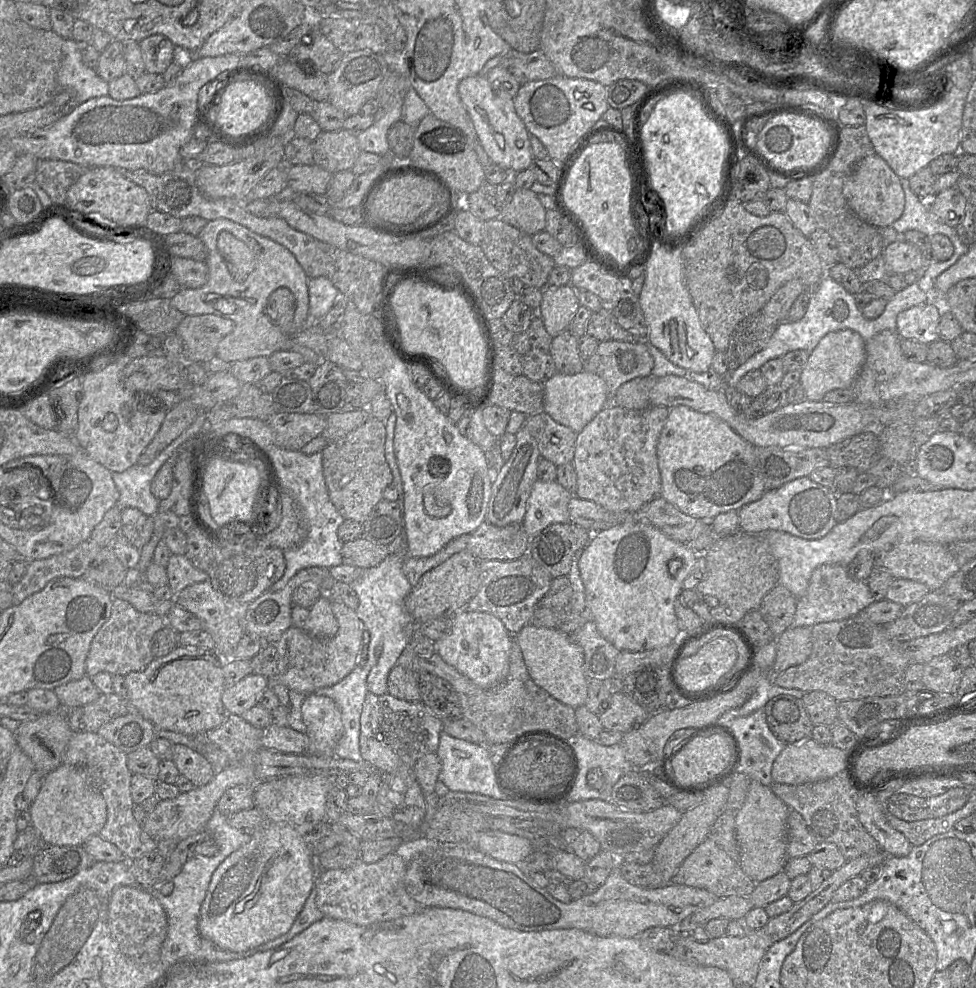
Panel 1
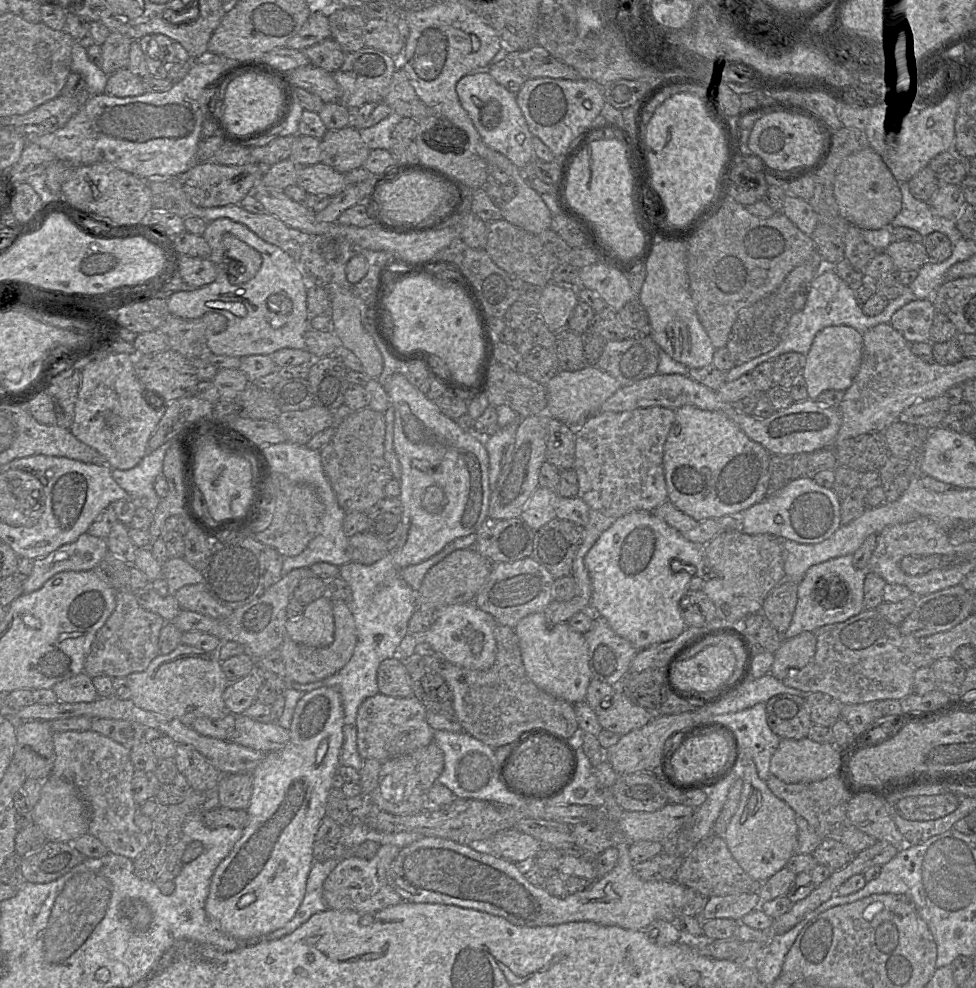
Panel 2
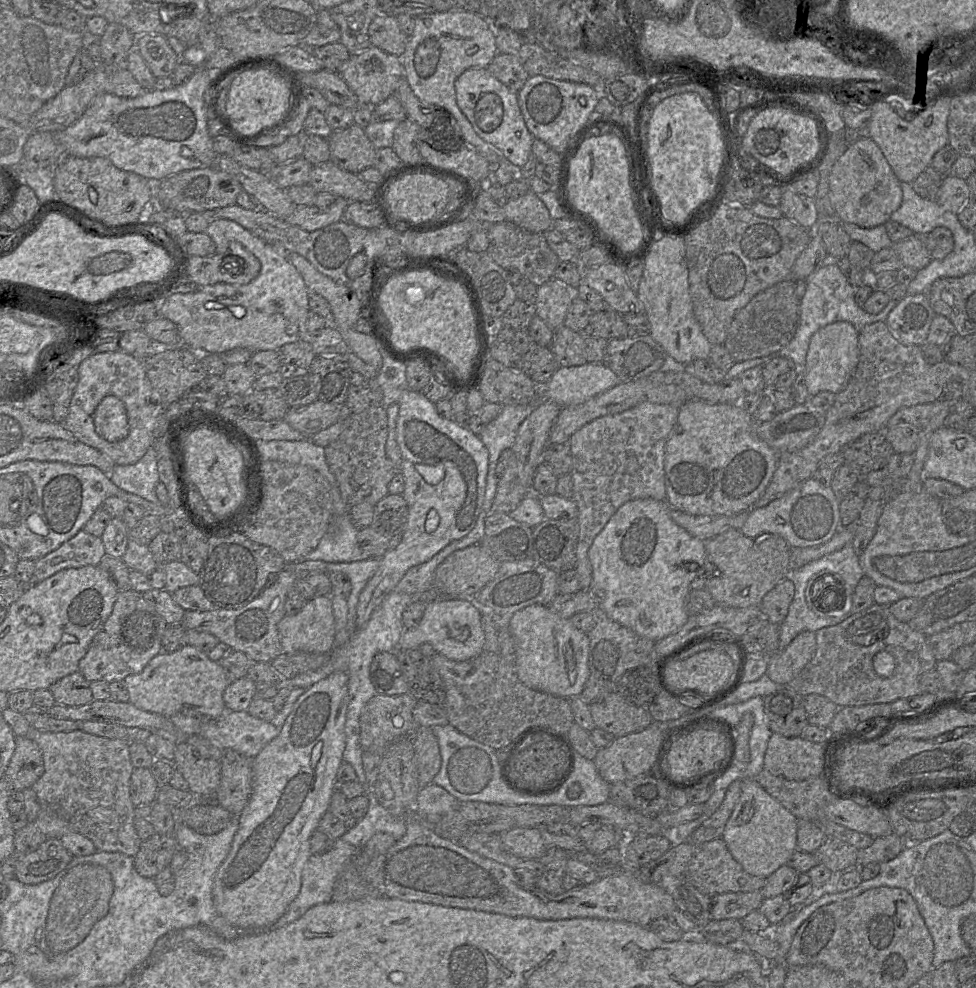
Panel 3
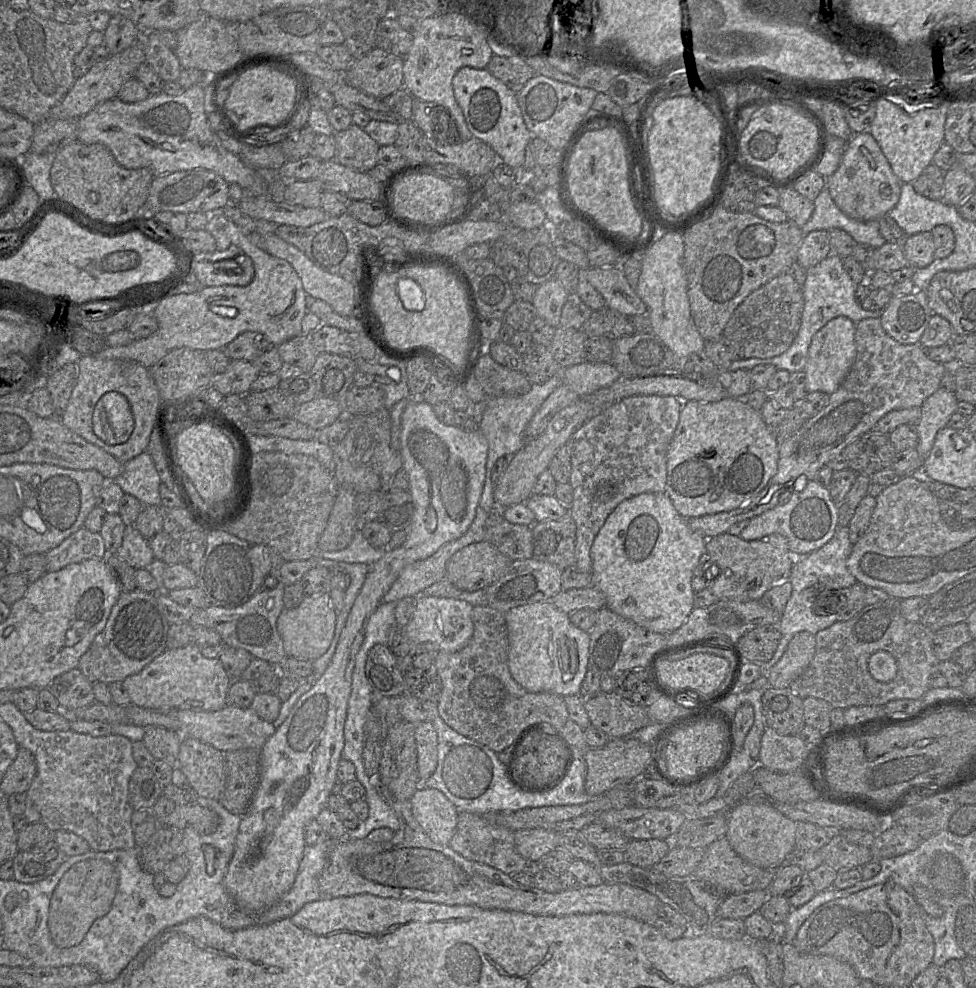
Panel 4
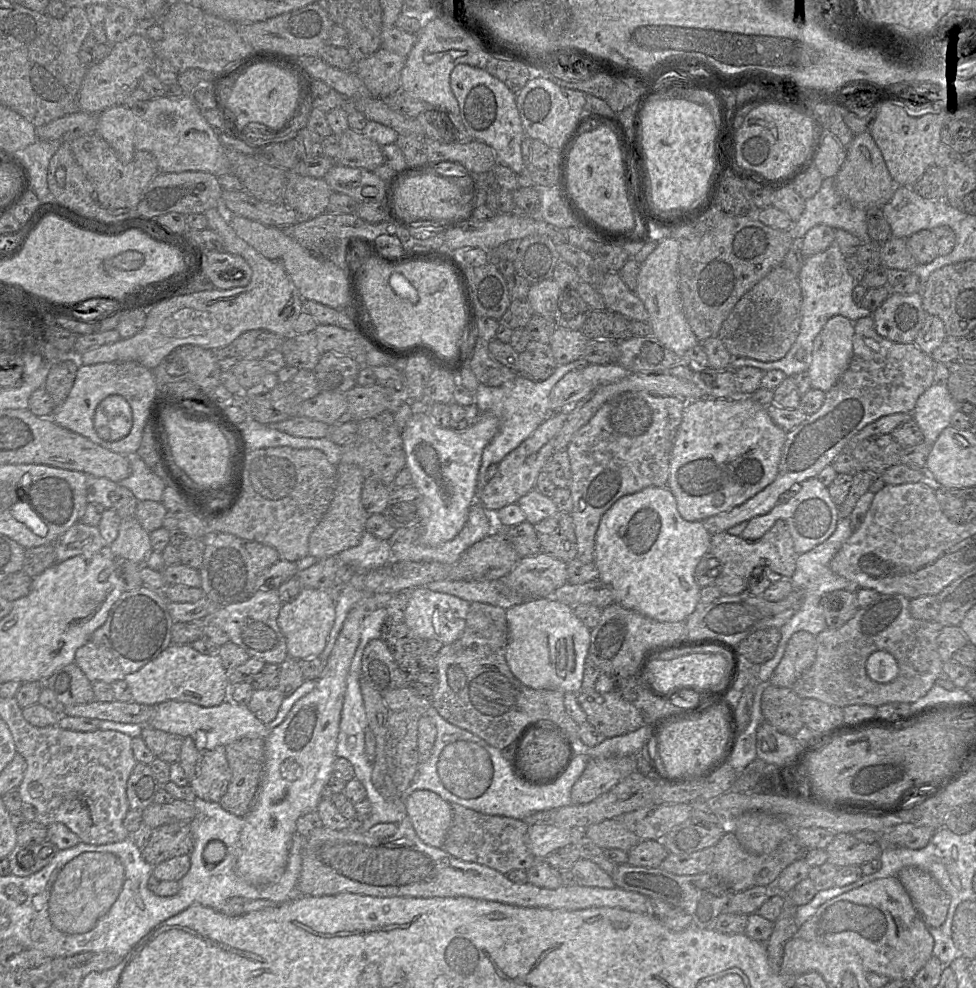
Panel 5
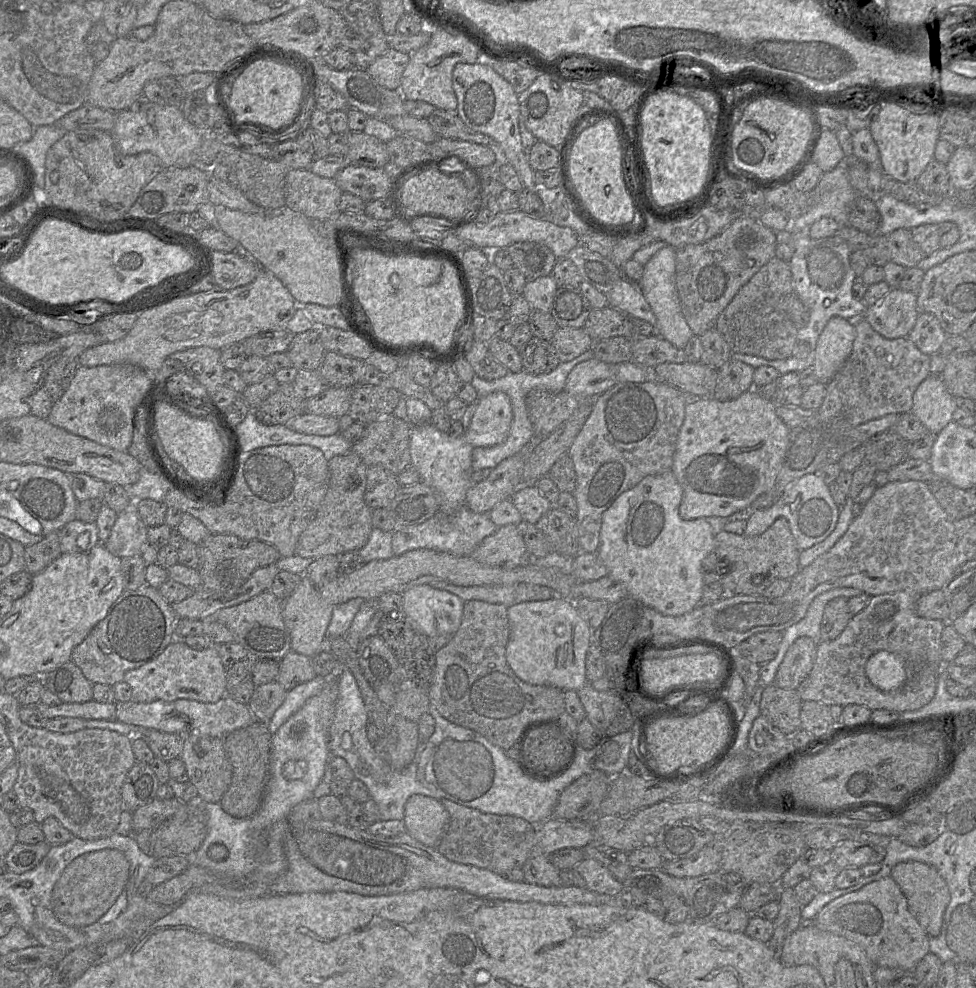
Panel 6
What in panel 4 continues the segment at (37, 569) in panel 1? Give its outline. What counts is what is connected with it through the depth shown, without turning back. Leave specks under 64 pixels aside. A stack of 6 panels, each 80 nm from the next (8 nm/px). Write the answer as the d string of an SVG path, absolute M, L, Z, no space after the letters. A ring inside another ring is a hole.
M81 527L46 556L46 572L55 572L65 566L84 560L105 559L108 554L100 533Z

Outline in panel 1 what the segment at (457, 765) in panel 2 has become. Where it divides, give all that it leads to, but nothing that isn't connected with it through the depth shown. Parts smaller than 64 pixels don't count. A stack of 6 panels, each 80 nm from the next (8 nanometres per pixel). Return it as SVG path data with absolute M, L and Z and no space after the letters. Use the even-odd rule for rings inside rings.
M442 731L436 754L441 762L438 780L443 782L449 791L478 793L496 799L506 799L496 784L494 764L490 758L488 747L485 744L458 739Z

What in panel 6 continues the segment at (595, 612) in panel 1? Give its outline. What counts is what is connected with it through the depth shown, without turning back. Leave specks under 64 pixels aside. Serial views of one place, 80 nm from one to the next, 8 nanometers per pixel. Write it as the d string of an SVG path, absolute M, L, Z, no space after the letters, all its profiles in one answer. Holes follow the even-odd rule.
M672 470L658 475L650 475L642 479L636 486L620 494L611 506L602 514L602 523L599 535L599 547L597 555L608 570L608 576L622 583L627 589L627 595L642 602L657 612L666 616L680 616L692 611L702 603L704 588L702 561L714 550L714 539L720 522L714 522L706 518L684 520L679 515L679 506L683 496L683 489L676 480Z

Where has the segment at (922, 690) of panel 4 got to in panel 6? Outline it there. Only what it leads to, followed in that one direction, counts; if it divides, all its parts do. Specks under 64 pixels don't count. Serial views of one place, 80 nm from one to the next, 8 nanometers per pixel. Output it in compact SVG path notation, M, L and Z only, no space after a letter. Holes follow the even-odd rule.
M906 591L872 596L869 604L853 616L834 640L818 642L810 673L796 689L802 701L821 702L827 706L863 705L870 710L914 711L934 697L937 680L944 666L940 654L942 632L950 622L927 619L916 612L918 596ZM878 651L901 656L907 664L908 678L897 690L886 692L875 687L865 674L868 659Z

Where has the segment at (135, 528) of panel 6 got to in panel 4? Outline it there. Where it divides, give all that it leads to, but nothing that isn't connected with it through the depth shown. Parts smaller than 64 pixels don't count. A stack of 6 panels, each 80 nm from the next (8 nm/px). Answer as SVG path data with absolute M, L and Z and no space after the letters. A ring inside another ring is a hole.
M126 526L122 544L115 555L135 570L146 569L155 559L149 540L145 539L134 526Z

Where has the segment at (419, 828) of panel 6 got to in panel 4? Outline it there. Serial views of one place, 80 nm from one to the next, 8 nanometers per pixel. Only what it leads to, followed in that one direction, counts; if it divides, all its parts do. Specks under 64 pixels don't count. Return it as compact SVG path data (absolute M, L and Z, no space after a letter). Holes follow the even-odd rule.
M420 786L409 800L411 811L429 838L449 846L458 823L459 810L439 790Z

